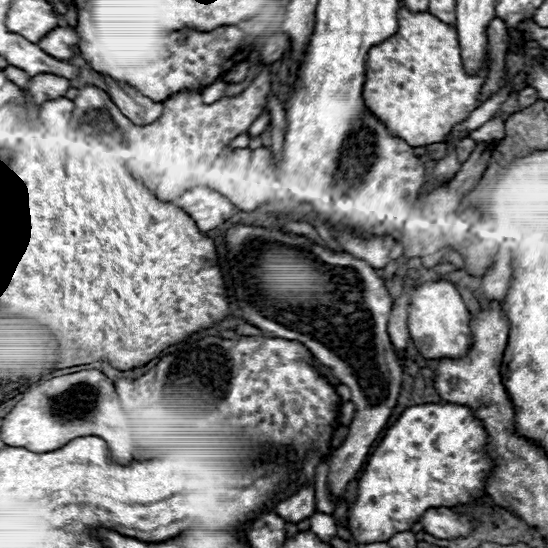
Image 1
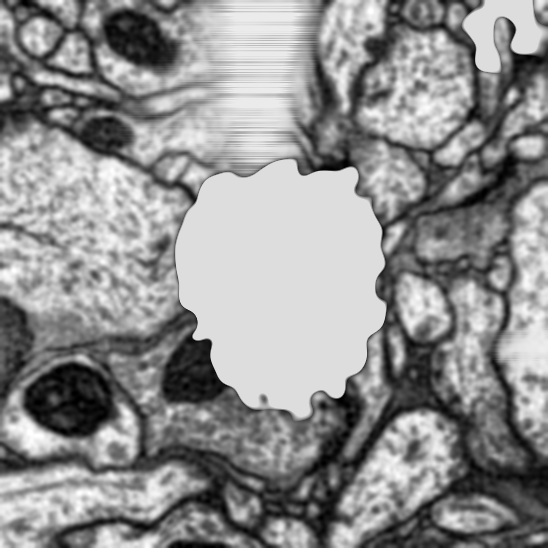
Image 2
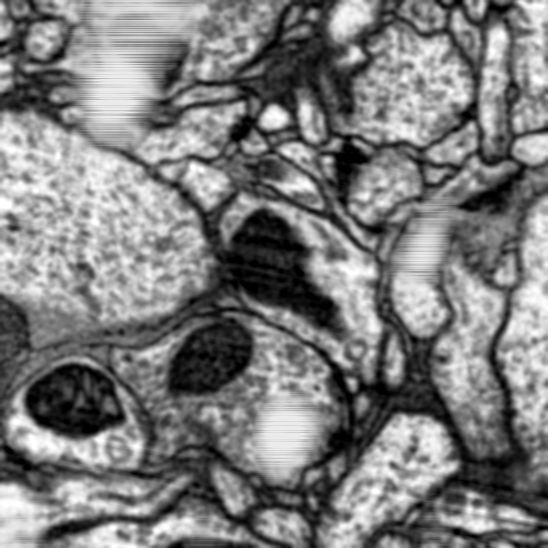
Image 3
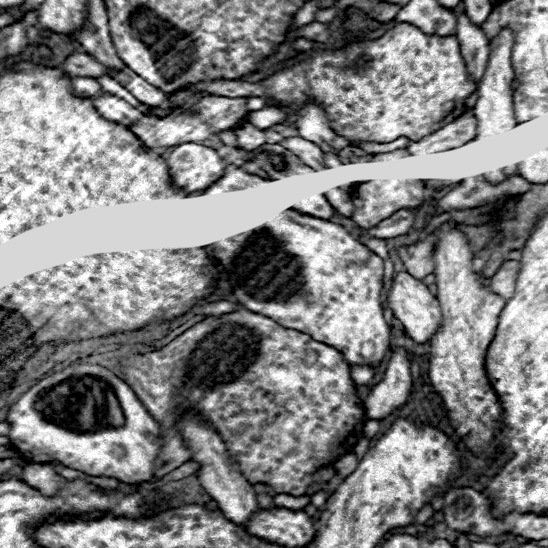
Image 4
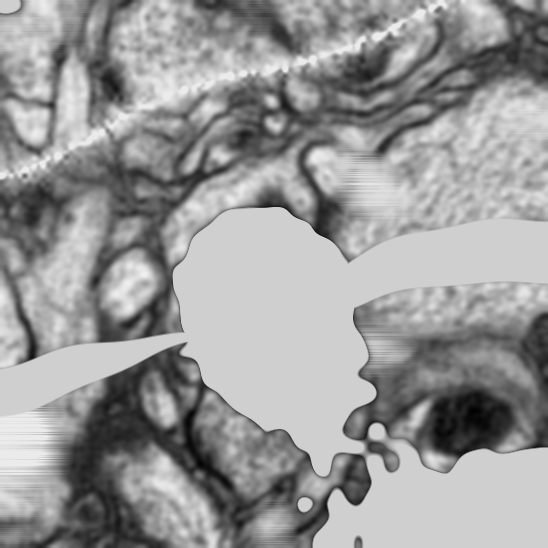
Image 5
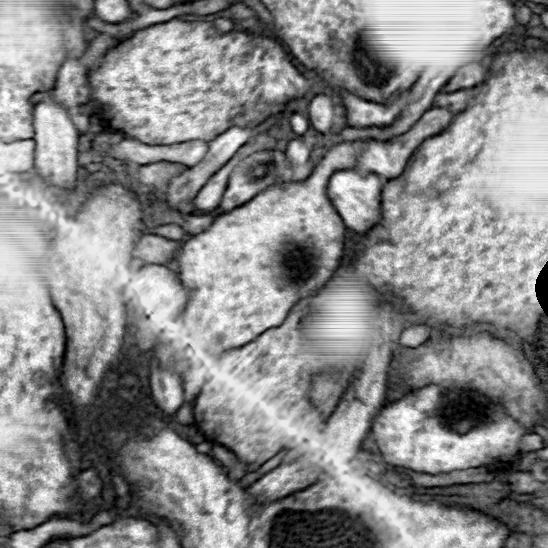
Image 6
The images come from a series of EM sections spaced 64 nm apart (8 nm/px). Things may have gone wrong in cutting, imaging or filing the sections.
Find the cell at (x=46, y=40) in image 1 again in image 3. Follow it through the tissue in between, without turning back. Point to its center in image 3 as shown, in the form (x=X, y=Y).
(x=80, y=58)

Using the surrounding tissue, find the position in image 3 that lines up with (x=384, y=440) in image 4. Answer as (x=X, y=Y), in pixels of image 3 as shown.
(x=375, y=435)

